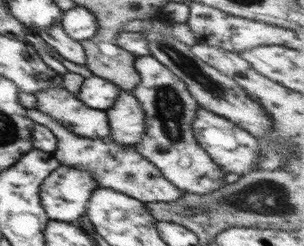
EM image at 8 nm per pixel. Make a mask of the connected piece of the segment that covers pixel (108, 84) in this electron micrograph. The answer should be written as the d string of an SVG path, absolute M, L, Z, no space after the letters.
M93 75L83 81L79 99L92 109L106 111L112 107L120 90L122 89L110 80Z

